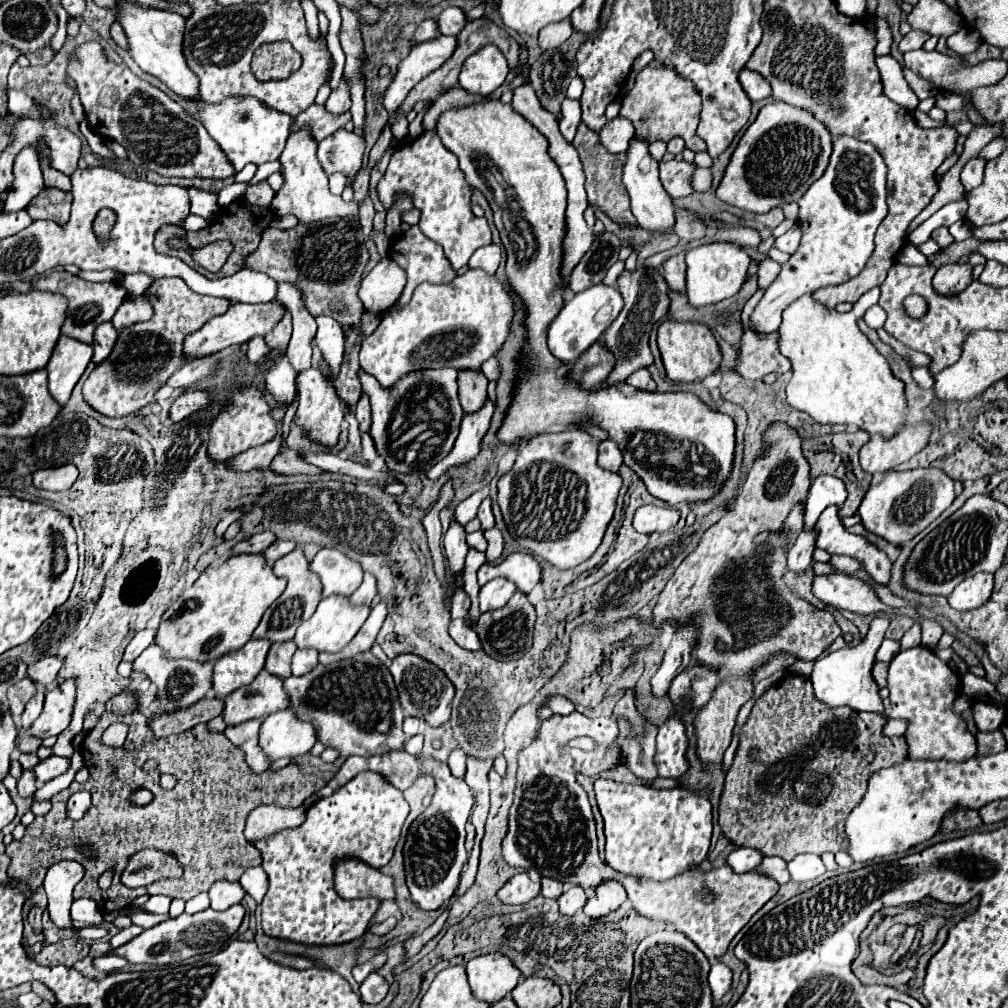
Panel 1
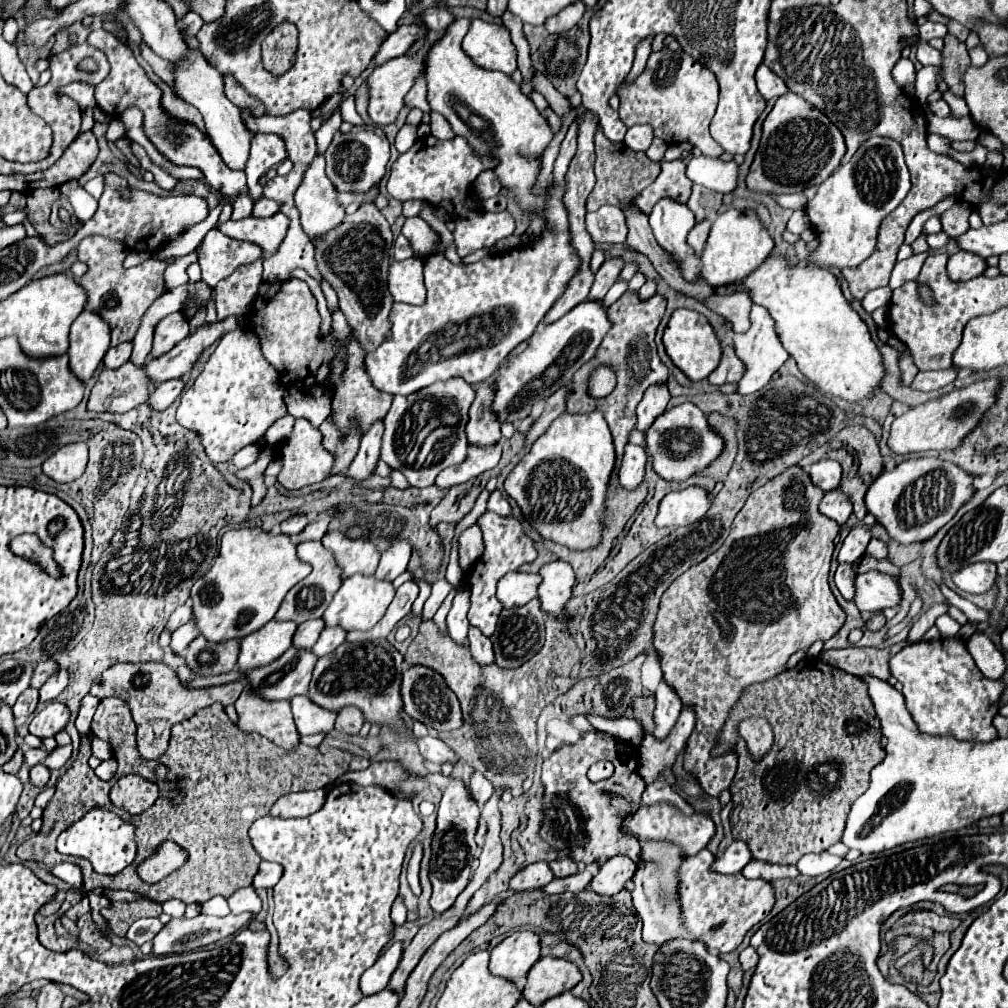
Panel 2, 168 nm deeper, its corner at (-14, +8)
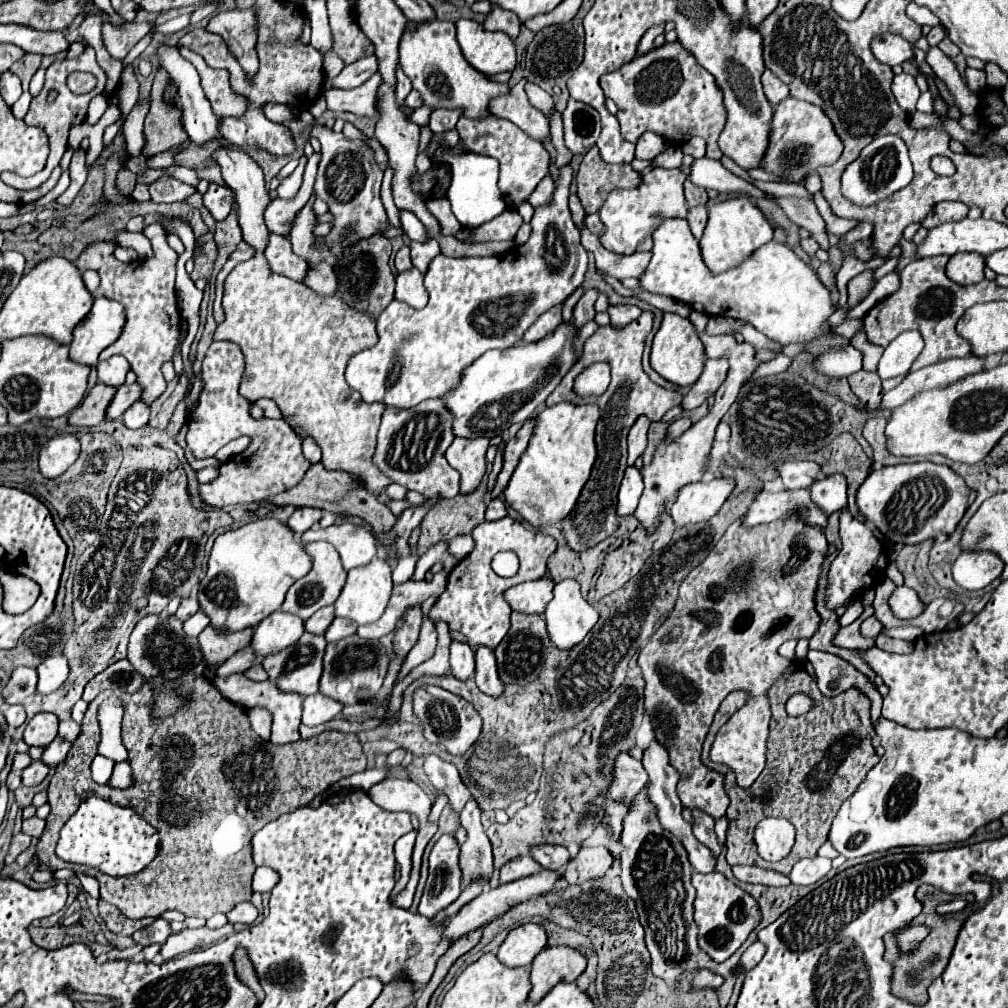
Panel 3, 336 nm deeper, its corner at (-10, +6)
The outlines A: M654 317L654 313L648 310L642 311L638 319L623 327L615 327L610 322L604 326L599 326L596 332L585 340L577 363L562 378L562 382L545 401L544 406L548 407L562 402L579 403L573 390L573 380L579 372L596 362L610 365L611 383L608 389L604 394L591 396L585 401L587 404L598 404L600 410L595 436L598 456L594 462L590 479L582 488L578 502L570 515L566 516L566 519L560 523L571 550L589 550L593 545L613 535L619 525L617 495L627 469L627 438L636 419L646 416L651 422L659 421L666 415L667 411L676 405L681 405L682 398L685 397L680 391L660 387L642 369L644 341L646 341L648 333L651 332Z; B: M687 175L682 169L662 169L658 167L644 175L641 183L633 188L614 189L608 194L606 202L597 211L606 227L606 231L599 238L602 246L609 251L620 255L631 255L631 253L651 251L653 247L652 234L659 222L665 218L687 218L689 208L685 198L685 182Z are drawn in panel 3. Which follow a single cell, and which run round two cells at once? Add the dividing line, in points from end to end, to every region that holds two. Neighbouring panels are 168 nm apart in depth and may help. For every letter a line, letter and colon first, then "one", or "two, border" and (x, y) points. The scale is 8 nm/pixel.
A: one
B: one

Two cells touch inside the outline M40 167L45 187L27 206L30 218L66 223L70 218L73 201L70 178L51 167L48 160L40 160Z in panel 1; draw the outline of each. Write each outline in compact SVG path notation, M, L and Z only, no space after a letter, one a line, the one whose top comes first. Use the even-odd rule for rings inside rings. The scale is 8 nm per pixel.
M40 160L40 167L43 173L45 186L53 186L57 189L61 189L61 191L71 192L69 176L57 171L55 167L51 167L48 160Z
M45 186L30 201L27 209L32 220L51 220L63 224L69 221L72 201L71 192Z

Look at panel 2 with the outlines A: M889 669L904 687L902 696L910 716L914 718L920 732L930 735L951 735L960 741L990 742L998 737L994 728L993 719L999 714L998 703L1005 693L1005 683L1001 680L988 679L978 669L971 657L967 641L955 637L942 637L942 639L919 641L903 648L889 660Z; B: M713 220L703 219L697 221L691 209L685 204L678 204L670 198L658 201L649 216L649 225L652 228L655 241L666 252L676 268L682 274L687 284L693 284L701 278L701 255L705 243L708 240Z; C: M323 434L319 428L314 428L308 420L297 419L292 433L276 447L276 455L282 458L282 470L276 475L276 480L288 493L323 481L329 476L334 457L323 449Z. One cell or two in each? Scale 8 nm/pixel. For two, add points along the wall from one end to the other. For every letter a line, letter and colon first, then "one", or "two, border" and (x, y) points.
A: one
B: two, border (697, 221), (687, 233), (686, 240), (700, 256)
C: one

